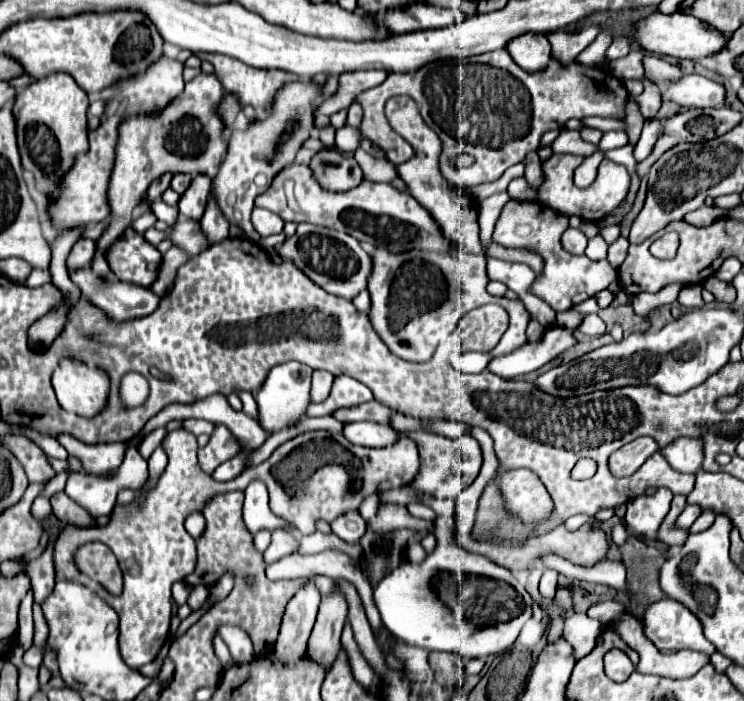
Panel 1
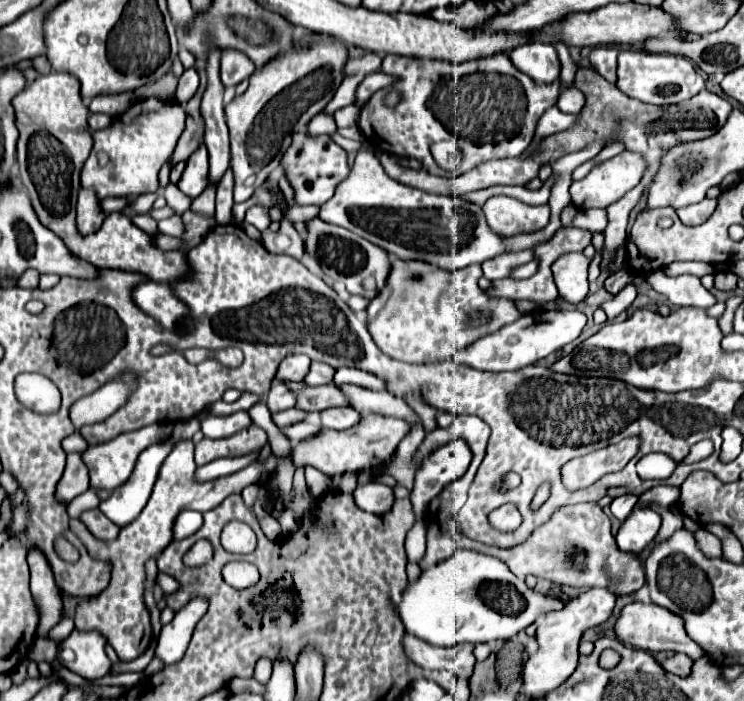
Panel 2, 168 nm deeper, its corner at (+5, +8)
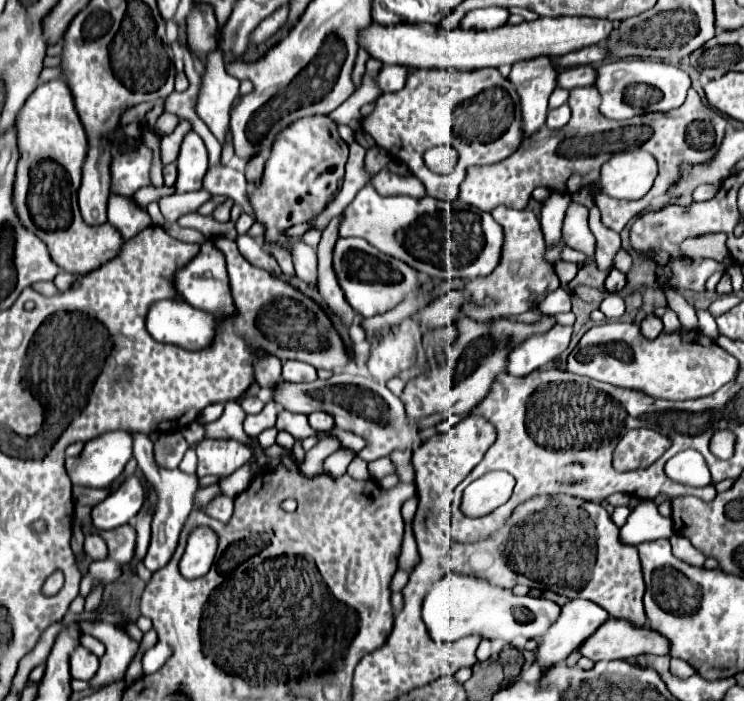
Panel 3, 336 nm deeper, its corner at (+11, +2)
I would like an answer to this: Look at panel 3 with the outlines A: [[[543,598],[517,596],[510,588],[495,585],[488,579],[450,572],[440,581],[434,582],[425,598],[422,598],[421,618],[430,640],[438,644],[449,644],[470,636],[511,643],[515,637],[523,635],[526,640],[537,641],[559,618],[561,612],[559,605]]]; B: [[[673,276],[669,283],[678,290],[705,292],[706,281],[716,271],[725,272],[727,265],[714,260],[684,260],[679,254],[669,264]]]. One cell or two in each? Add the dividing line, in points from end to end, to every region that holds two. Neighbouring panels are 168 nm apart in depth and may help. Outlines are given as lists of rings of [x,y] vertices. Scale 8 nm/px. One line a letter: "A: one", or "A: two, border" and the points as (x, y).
A: one
B: one

